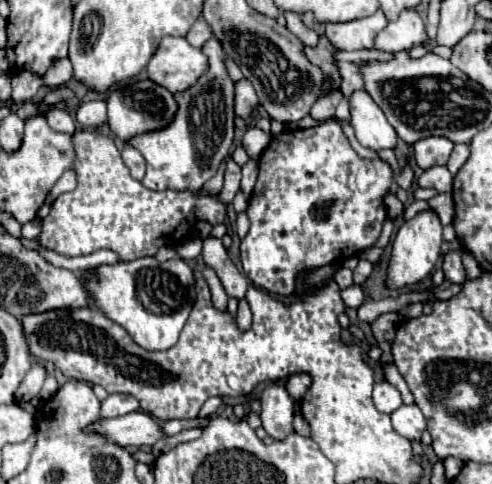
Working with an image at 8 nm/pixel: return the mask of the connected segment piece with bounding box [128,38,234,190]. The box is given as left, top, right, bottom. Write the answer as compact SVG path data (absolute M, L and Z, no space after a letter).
M212 38L202 50L210 56L210 72L206 72L206 76L202 76L202 80L194 88L176 94L180 108L178 116L174 118L174 124L158 132L146 132L142 136L134 136L128 142L134 148L138 148L146 158L146 176L142 184L150 190L182 190L182 188L196 190L216 174L220 162L230 154L230 146L234 142L234 82L230 80L224 66L222 44L218 44L218 40Z

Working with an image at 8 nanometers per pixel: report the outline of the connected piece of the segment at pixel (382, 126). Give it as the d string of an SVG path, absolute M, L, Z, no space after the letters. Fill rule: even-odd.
M360 90L350 96L350 124L356 130L356 138L364 148L370 150L394 150L398 146L398 134L386 120L380 106L370 98L368 92Z

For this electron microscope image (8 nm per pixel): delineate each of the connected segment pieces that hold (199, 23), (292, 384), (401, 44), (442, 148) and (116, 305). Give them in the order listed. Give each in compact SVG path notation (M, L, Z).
M198 18L198 20L194 22L194 26L190 28L190 32L188 32L186 40L190 40L190 44L194 44L196 48L202 48L202 46L210 40L210 36L212 36L210 26L208 26L202 18Z
M294 372L286 382L286 390L290 392L290 396L294 400L302 400L306 390L310 388L310 384L312 384L312 378L308 372Z
M406 8L400 12L400 18L390 22L376 40L378 50L388 50L388 52L400 52L400 50L410 50L412 46L422 44L428 38L426 34L426 24L422 16L416 12L416 8Z
M438 136L422 138L422 140L414 142L416 164L422 170L428 170L428 168L438 166L438 164L446 164L452 148L454 148L454 144L450 140L446 140L446 138L438 138Z
M138 258L134 262L116 262L112 266L98 266L94 270L88 270L86 276L82 276L82 282L86 284L88 292L94 296L94 304L116 324L120 324L132 340L142 346L144 350L168 350L178 342L178 336L188 320L190 308L196 300L196 278L192 268L182 258L172 258L168 262L158 262L156 258Z

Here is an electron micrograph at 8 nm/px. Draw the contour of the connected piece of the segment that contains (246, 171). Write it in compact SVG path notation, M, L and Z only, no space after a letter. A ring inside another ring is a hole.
M248 160L244 166L242 166L242 184L240 184L240 190L250 196L254 184L256 184L256 176L258 176L258 166L254 160Z

